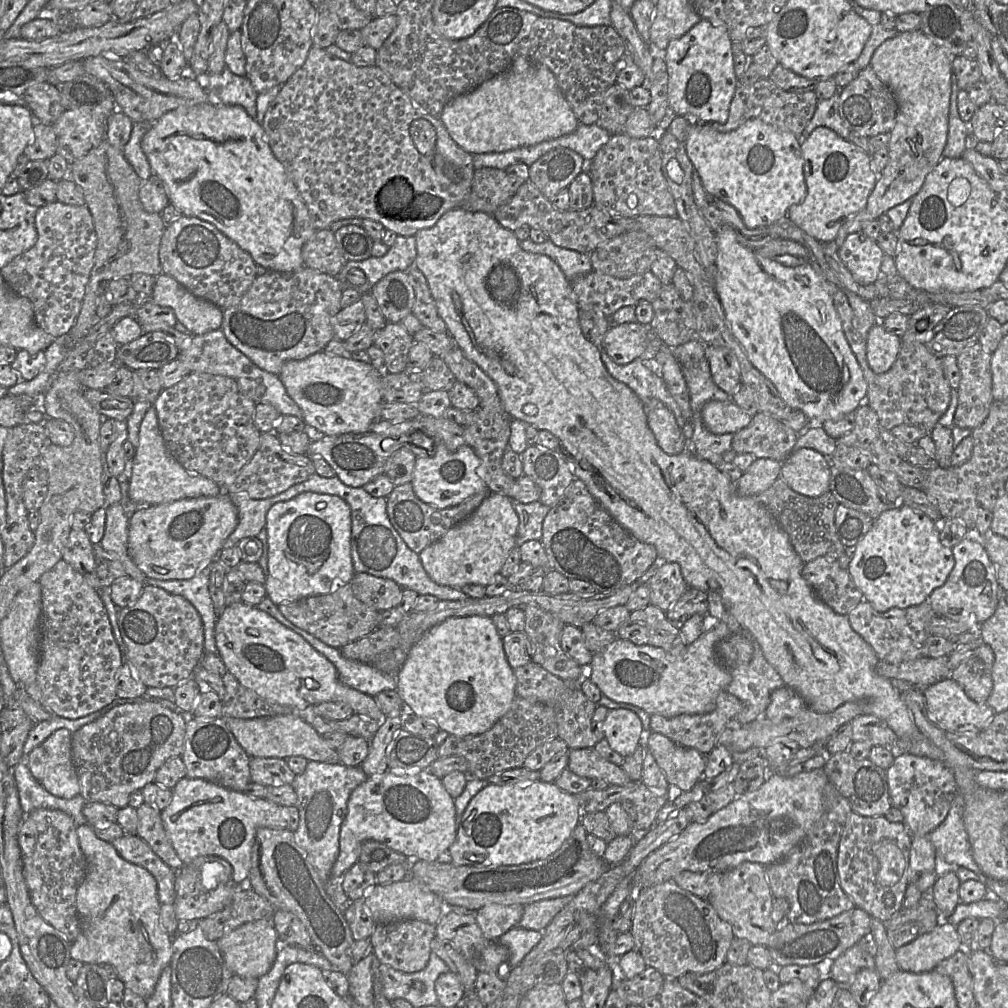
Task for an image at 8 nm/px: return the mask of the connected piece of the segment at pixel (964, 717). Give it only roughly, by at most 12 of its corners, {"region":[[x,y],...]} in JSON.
{"region":[[950,677],[923,689],[929,717],[952,733],[995,716]]}

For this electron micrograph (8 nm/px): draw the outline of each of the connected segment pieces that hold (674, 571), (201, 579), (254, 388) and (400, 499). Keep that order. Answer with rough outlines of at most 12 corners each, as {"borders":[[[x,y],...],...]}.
{"borders":[[[679,564],[648,581],[650,604],[665,613],[688,588]],[[211,564],[186,580],[147,577],[146,585],[180,595],[199,612],[204,650],[219,655],[217,614],[209,593]],[[221,328],[193,335],[190,373],[233,378],[256,404],[302,418],[279,376],[254,364]],[[409,482],[389,494],[387,514],[419,554],[470,516],[490,493],[439,509]]]}

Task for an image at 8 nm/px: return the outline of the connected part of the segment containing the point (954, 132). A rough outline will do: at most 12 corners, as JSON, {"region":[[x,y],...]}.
{"region":[[952,70],[948,135],[943,157],[961,158],[968,125],[961,120]]}

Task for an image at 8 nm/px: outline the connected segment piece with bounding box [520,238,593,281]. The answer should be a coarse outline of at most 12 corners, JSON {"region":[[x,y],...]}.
{"region":[[550,239],[520,241],[526,252],[551,258],[569,281],[593,271],[587,253]]}

